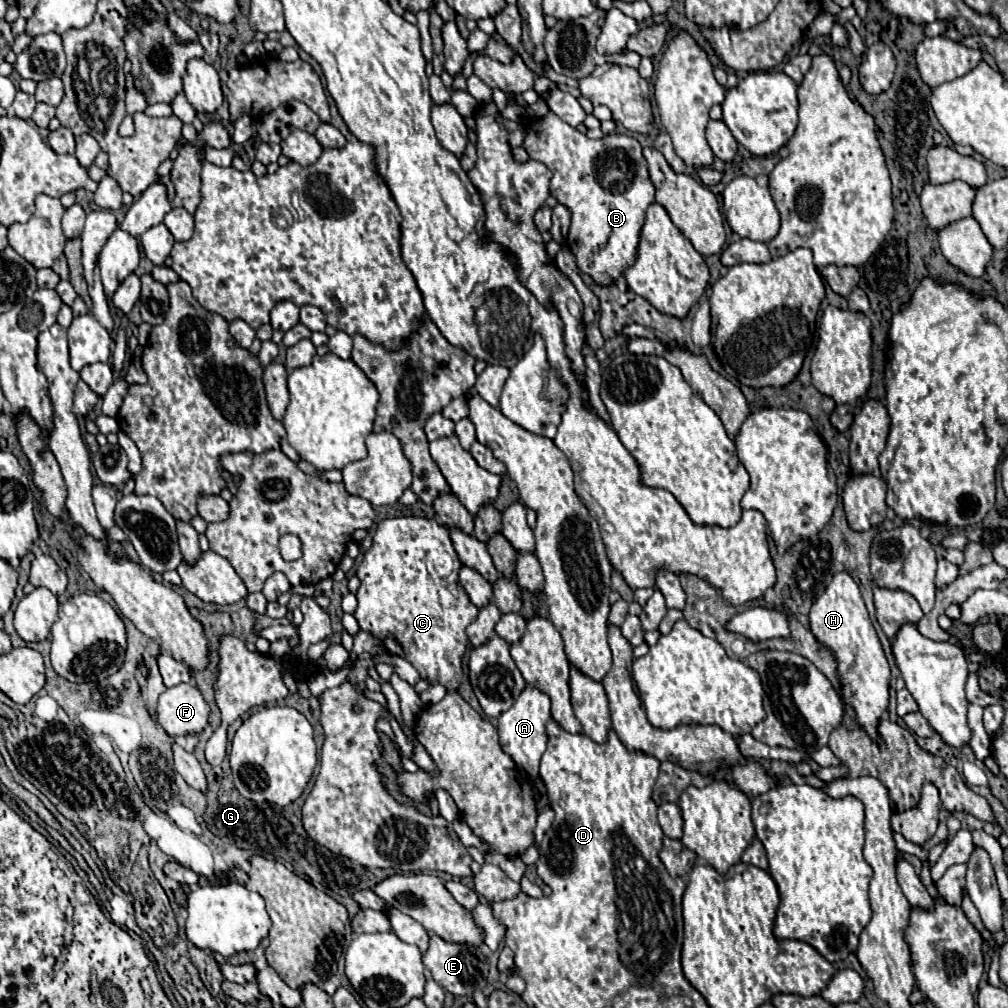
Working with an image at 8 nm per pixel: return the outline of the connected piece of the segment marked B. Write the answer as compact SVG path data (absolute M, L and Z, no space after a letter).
M552 111L544 117L530 119L524 129L526 131L522 147L526 149L530 159L544 163L552 171L550 195L570 211L570 231L566 237L566 245L576 257L578 271L590 275L598 285L612 285L620 275L624 275L630 265L634 265L646 209L654 203L654 185L648 177L648 167L642 157L640 143L634 137L618 133L604 137L600 129L588 129L588 139L584 133L564 123Z

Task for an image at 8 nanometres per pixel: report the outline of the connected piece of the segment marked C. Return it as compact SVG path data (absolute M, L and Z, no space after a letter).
M394 517L380 521L374 533L372 547L364 553L364 561L356 569L360 589L356 591L358 607L354 611L354 617L362 631L372 633L390 655L398 655L412 663L420 677L428 679L430 685L440 683L446 687L446 691L460 689L462 655L468 647L468 637L464 629L478 617L478 607L472 605L462 587L458 589L458 597L448 591L448 583L458 581L460 571L460 563L452 557L456 559L456 551L450 541L450 529L444 529L434 519Z

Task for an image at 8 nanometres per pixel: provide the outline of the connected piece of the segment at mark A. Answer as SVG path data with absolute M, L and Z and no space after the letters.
M526 685L524 693L518 697L518 701L498 717L498 735L500 735L500 745L502 751L518 765L520 771L530 775L532 779L538 777L538 765L540 757L546 749L546 723L550 719L550 699L534 689L532 685Z

